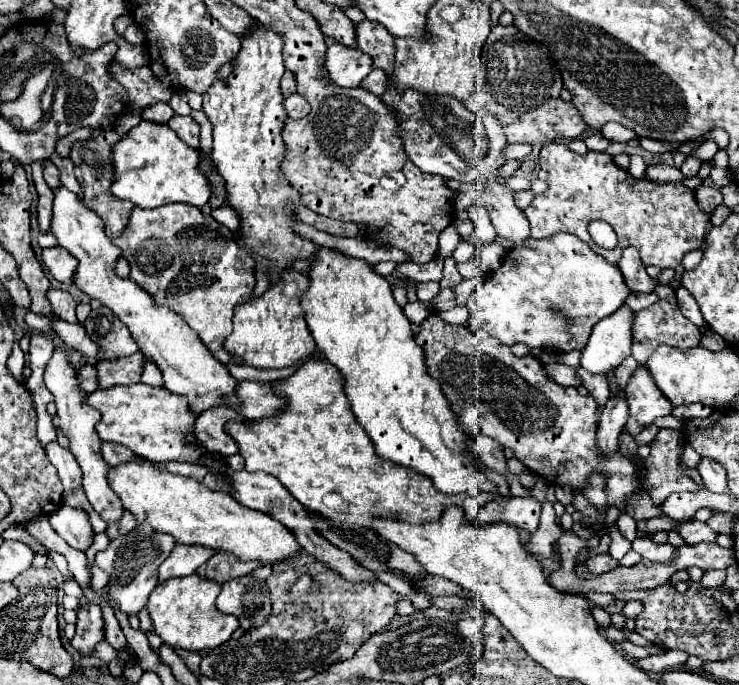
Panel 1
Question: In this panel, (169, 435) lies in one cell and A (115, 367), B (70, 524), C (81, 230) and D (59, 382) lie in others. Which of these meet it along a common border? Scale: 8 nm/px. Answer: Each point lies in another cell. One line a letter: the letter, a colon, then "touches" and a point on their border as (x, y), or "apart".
A: touches (119, 384)
B: apart
C: touches (182, 397)
D: touches (97, 421)

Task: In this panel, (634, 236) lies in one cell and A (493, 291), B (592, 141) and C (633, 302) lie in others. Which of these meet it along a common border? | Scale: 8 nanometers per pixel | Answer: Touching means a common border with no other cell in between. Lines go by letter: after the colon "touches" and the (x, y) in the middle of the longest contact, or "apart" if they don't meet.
A: touches (582, 241)
B: touches (596, 151)
C: apart

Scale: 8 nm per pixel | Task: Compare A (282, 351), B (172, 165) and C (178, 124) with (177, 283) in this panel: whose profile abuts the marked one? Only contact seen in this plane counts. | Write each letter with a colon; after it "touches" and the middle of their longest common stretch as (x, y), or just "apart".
A: touches (231, 330)
B: touches (167, 203)
C: apart

